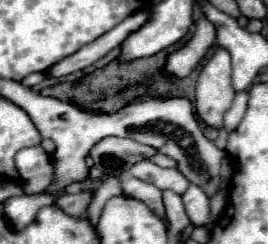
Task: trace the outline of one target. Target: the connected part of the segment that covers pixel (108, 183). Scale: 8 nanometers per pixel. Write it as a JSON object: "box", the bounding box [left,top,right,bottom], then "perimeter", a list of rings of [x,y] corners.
{"box":[84,175,122,225],"perimeter":[[[116,175],[106,177],[106,181],[102,181],[102,185],[96,189],[94,199],[90,201],[90,207],[84,213],[84,217],[90,219],[90,225],[96,225],[98,223],[98,217],[100,217],[100,211],[102,211],[104,203],[110,197],[116,197],[116,195],[122,195],[122,179],[116,177]]]}

